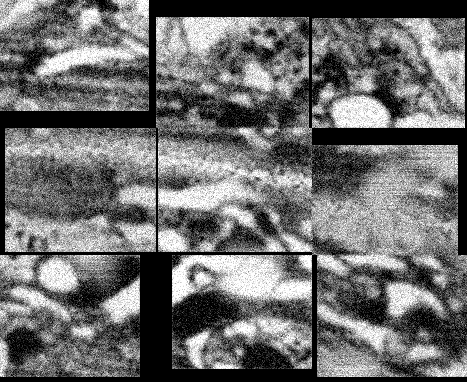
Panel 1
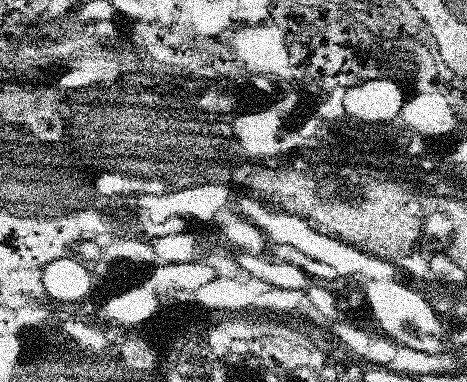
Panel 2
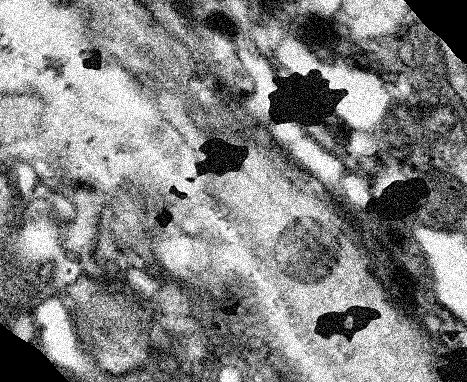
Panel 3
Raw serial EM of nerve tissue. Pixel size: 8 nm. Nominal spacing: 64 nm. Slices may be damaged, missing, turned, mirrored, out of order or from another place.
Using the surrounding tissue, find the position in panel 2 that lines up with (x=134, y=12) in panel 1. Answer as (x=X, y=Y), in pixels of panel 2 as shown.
(x=150, y=29)

